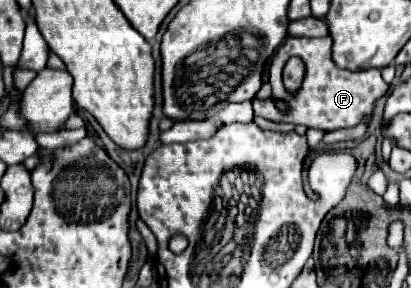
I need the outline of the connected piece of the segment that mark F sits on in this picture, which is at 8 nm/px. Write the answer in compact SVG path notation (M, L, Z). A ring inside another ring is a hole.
M331 36L287 38L285 44L279 48L279 52L275 52L275 56L269 62L269 82L273 86L271 98L265 98L265 100L255 98L253 100L255 114L263 116L267 120L275 120L275 122L293 122L293 124L305 124L307 128L321 128L325 132L369 122L373 116L375 102L389 90L389 86L385 84L385 80L381 78L381 70L377 70L377 68L351 72L351 70L343 70L343 68L335 66L335 62L331 58L331 46L333 46ZM291 56L303 58L303 62L307 66L303 86L295 96L287 94L287 90L283 86L283 78L281 78L283 66ZM277 100L283 100L287 104L287 110L279 110Z

